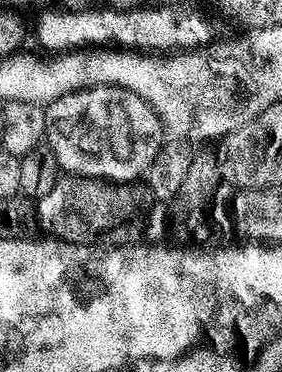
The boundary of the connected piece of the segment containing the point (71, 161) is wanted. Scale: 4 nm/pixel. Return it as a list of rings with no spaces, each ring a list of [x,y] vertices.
[[[91,86],[84,90],[70,90],[62,92],[54,103],[46,106],[46,137],[45,145],[52,148],[52,152],[58,161],[59,171],[65,172],[67,175],[75,178],[95,178],[103,182],[116,182],[119,184],[130,184],[135,180],[141,179],[146,173],[146,169],[152,164],[152,160],[156,160],[156,152],[160,152],[164,141],[164,127],[162,119],[158,117],[158,113],[148,105],[140,96],[136,96],[136,92],[125,90],[123,86]]]

